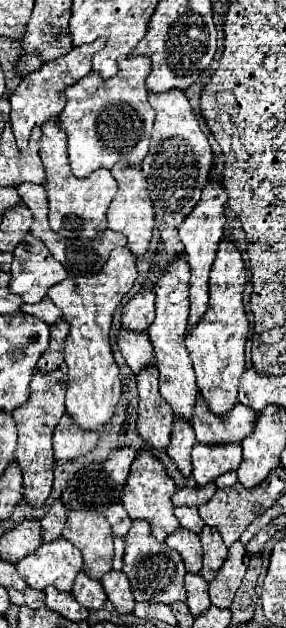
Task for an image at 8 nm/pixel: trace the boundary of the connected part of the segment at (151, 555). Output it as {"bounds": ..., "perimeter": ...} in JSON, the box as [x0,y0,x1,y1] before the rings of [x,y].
{"bounds":[122,521,186,605],"perimeter":[[[132,521],[132,527],[126,535],[122,571],[130,579],[136,601],[148,601],[148,603],[154,601],[154,603],[164,603],[164,605],[172,605],[174,601],[186,601],[186,589],[184,589],[186,569],[184,569],[182,557],[178,551],[170,549],[166,543],[156,541],[146,521]]]}

